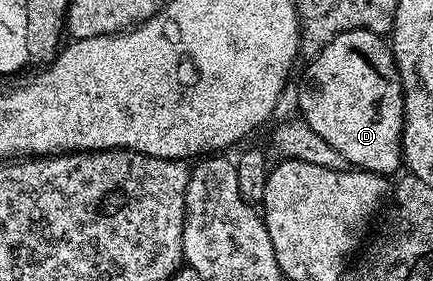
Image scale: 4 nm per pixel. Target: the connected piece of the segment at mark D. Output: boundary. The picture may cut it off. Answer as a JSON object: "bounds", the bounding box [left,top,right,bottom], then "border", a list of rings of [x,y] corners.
{"bounds":[299,30,403,176],"border":[[[350,30],[337,36],[329,44],[325,44],[323,51],[316,58],[310,59],[306,65],[307,71],[303,74],[303,83],[299,86],[299,110],[303,113],[300,114],[302,121],[306,122],[309,128],[313,128],[313,132],[317,132],[317,136],[321,136],[321,140],[325,140],[325,144],[329,144],[329,148],[337,148],[337,152],[341,152],[341,156],[345,156],[348,167],[368,170],[384,176],[391,176],[395,169],[400,169],[403,161],[403,85],[401,76],[397,72],[395,58],[391,54],[390,45],[380,35],[368,30]]]}

